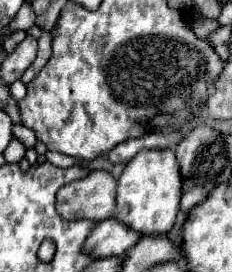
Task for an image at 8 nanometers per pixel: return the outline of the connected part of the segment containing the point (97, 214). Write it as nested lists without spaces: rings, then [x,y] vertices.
[[[90,171],[88,177],[64,185],[58,191],[58,201],[56,201],[56,211],[64,219],[104,221],[112,217],[114,207],[116,207],[116,179],[108,171]]]

